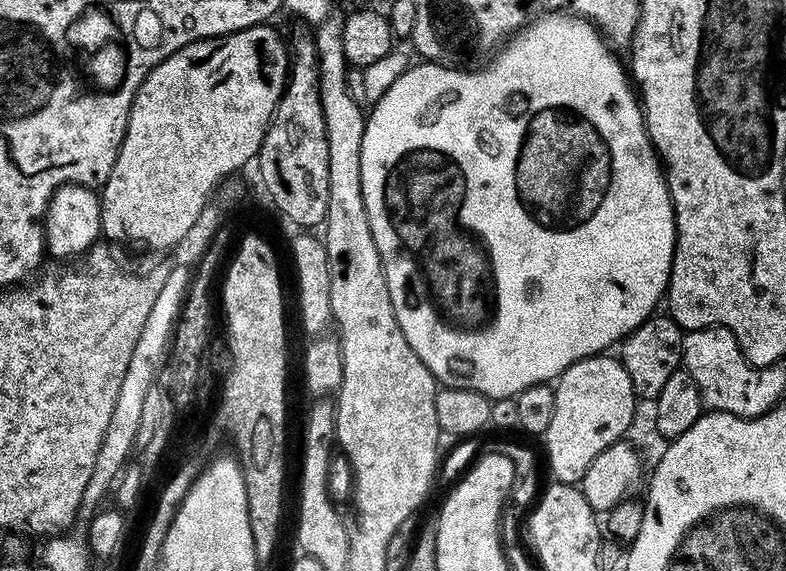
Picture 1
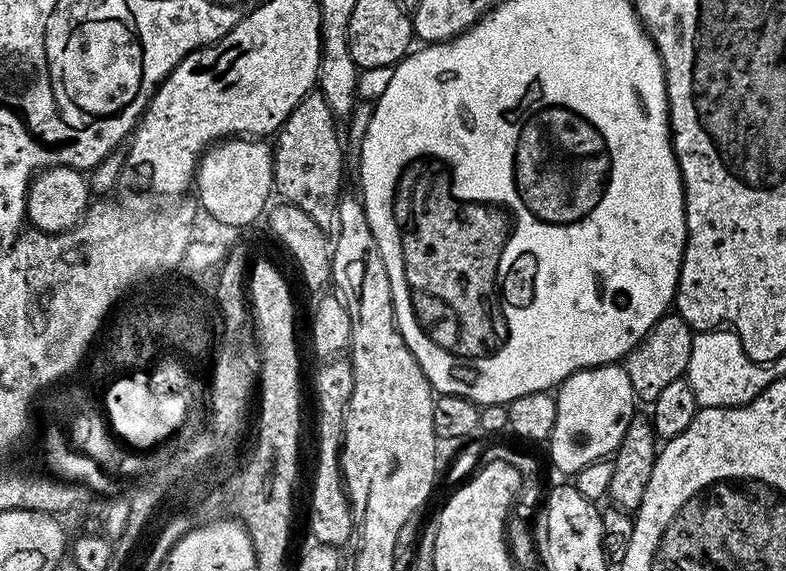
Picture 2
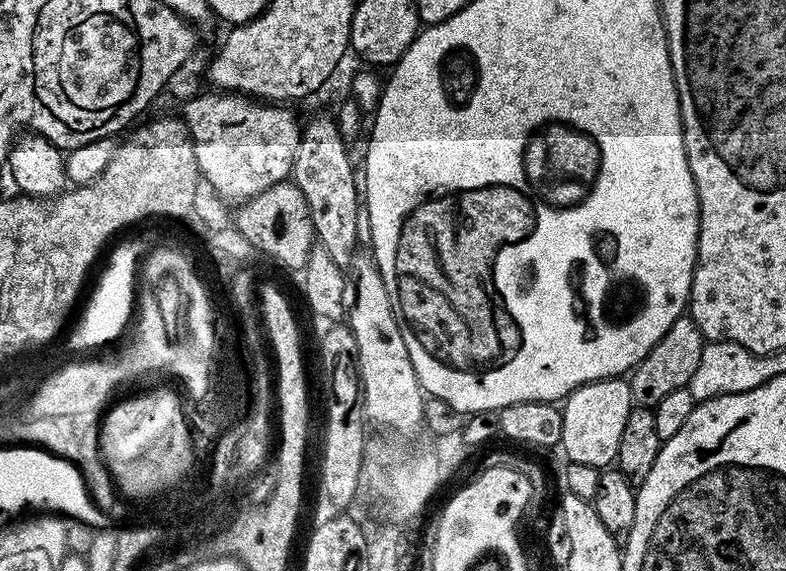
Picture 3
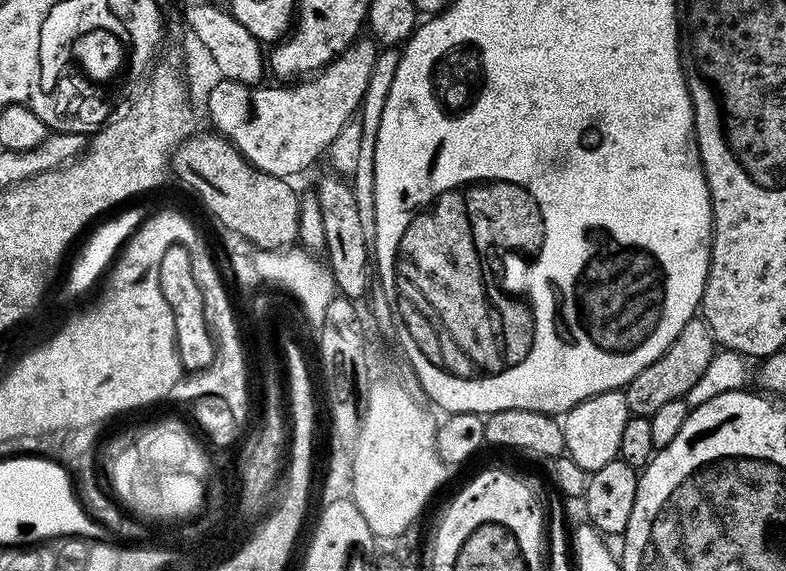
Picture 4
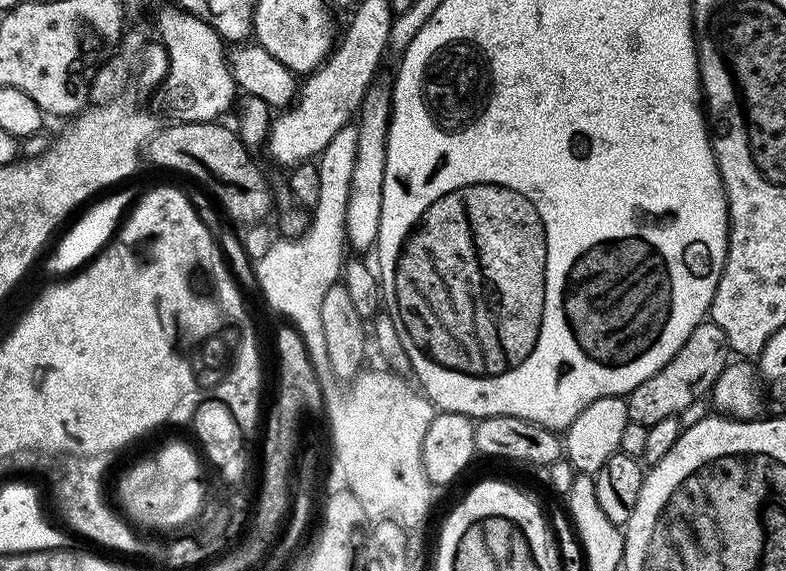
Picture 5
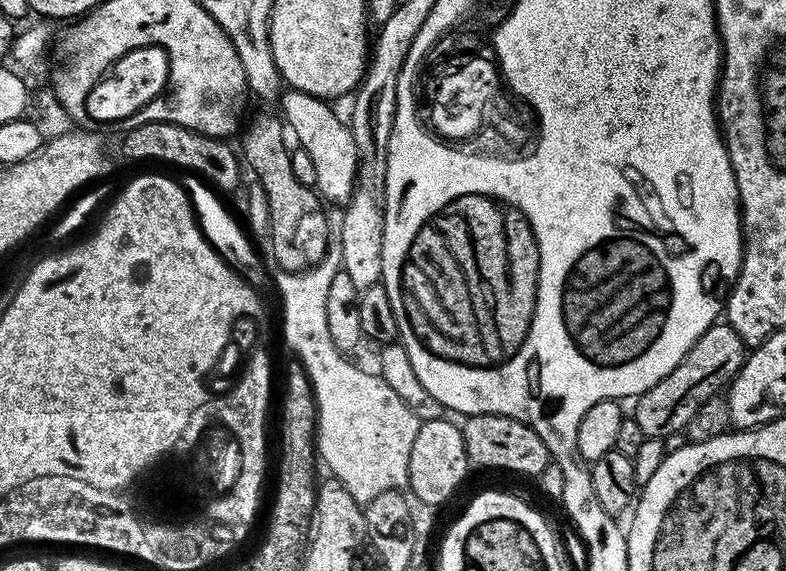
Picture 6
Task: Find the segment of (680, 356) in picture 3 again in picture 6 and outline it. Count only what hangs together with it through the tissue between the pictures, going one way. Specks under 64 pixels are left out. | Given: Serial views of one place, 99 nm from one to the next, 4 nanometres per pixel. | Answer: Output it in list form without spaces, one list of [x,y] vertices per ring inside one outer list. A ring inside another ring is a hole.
[[[728,323],[712,324],[710,330],[706,330],[706,334],[702,334],[694,346],[690,346],[686,358],[682,358],[682,362],[678,362],[678,366],[666,374],[666,378],[654,382],[650,390],[635,397],[634,419],[642,434],[646,438],[669,438],[675,432],[683,433],[690,420],[698,414],[699,408],[732,383],[744,365],[745,355],[746,345]]]

